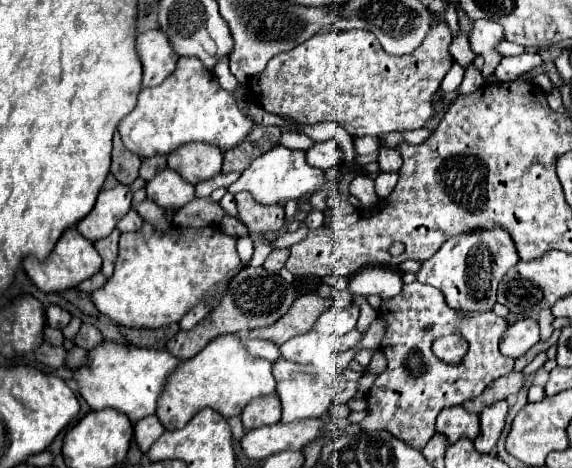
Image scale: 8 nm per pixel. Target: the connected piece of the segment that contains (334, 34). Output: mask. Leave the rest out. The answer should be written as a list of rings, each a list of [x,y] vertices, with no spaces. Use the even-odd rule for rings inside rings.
[[[436,17],[436,27],[432,27],[432,31],[426,35],[424,43],[414,51],[414,53],[408,53],[404,57],[396,57],[396,55],[388,55],[382,47],[380,47],[380,41],[368,33],[368,31],[326,31],[326,33],[318,33],[314,37],[310,37],[308,41],[300,43],[296,49],[288,51],[288,53],[280,53],[276,57],[272,57],[266,65],[266,69],[258,75],[254,75],[248,85],[252,89],[252,95],[254,99],[268,111],[268,113],[274,113],[274,115],[280,115],[284,119],[290,119],[298,125],[316,125],[316,123],[324,123],[324,121],[336,121],[344,127],[348,127],[346,131],[352,135],[352,137],[364,137],[364,135],[384,135],[384,133],[390,133],[390,131],[408,131],[408,129],[420,129],[426,125],[426,121],[434,115],[434,105],[430,101],[430,97],[436,93],[436,89],[440,87],[444,75],[448,73],[448,69],[452,67],[452,55],[448,51],[448,45],[452,41],[452,31],[446,23],[444,17]]]

